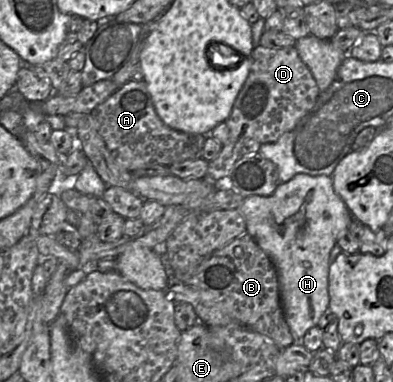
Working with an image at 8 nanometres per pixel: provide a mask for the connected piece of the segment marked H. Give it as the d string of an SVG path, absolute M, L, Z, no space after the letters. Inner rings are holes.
M297 174L286 183L280 183L276 190L270 196L252 195L245 197L239 207L239 211L243 215L246 223L246 232L254 239L258 246L268 255L271 259L278 276L280 298L283 308L286 323L294 339L294 344L300 344L305 333L312 327L318 326L321 317L328 312L329 307L329 294L328 294L328 274L330 259L329 255L337 244L337 240L341 233L348 230L349 219L352 215L346 207L342 199L335 193L332 178L330 176L310 176L307 174Z

